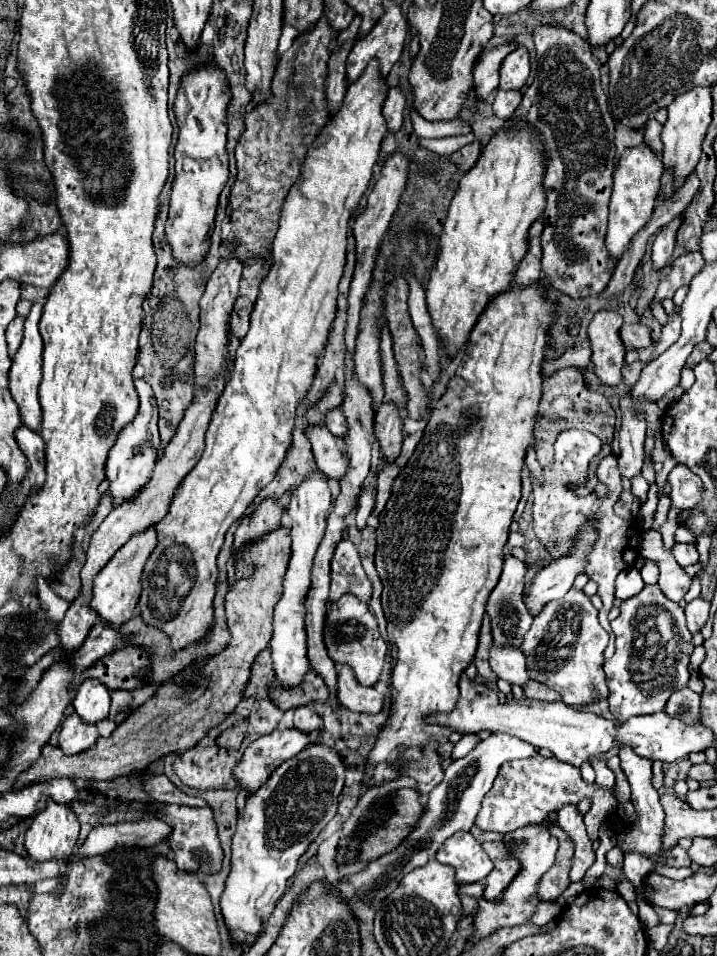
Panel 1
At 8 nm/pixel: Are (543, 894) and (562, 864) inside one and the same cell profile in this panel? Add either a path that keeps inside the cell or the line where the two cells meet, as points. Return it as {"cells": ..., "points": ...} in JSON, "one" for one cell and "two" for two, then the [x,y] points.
{"cells":"one","points":[[545,884]]}

